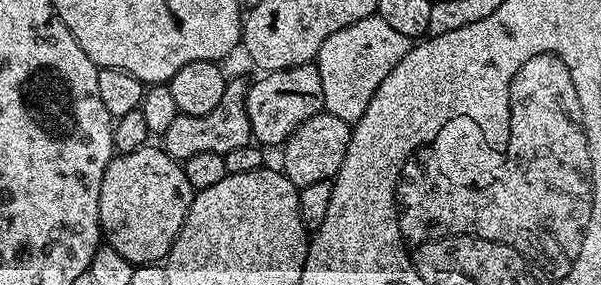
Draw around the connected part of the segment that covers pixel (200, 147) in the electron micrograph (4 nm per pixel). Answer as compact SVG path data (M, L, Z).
M227 80L224 96L220 98L220 103L216 103L216 107L212 107L212 111L208 111L208 115L179 113L176 119L172 119L168 131L160 137L161 144L169 157L181 163L192 155L200 155L200 151L224 154L234 150L235 147L251 144L250 124L246 110L247 88L247 82Z

